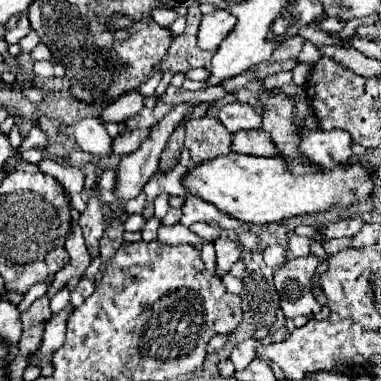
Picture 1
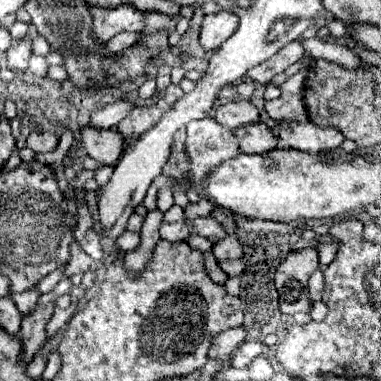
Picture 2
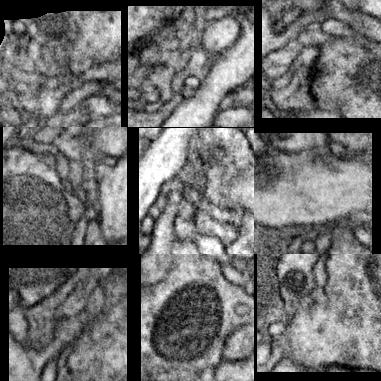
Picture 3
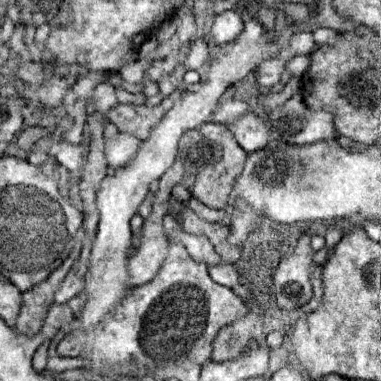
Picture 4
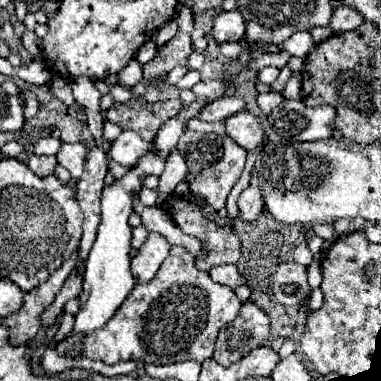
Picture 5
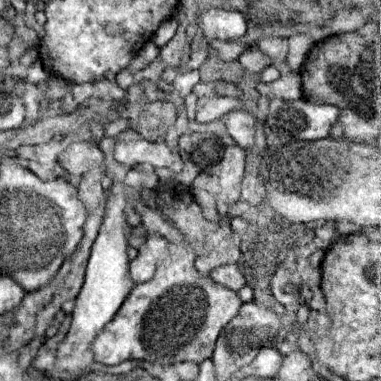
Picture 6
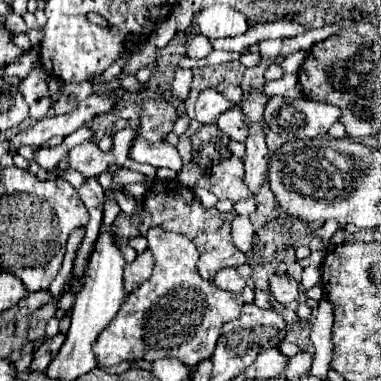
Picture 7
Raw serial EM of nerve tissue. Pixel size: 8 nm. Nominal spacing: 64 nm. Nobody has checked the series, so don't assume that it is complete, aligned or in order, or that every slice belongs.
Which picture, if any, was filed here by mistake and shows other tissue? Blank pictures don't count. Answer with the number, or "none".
none

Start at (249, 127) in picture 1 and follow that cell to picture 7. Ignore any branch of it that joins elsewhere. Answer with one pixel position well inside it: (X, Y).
(209, 106)

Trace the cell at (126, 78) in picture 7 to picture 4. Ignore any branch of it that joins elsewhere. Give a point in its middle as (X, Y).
(139, 121)

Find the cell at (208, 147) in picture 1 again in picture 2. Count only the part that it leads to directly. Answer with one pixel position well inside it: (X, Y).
(208, 143)

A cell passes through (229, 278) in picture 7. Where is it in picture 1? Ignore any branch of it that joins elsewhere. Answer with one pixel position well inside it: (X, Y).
(208, 252)

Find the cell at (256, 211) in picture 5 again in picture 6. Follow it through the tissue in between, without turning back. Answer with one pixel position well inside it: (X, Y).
(253, 192)

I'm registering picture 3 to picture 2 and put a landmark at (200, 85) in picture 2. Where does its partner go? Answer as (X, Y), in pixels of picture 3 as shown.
(200, 91)

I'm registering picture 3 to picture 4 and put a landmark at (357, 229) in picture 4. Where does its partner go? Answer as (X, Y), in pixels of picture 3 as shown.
(347, 234)

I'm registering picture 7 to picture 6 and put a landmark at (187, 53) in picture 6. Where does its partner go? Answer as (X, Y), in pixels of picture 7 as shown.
(187, 53)

